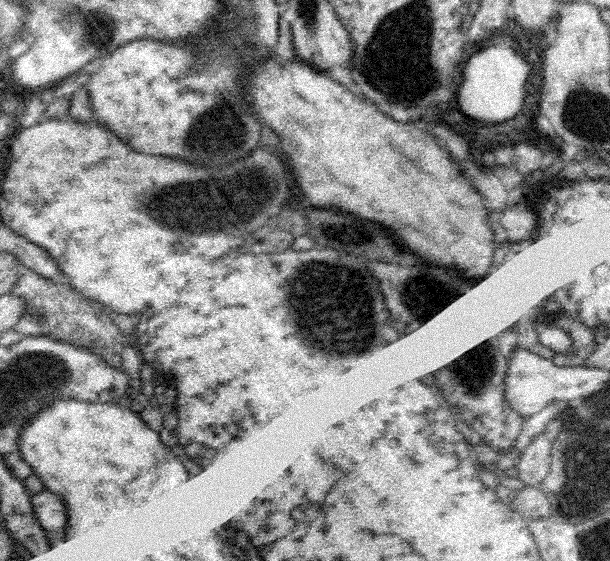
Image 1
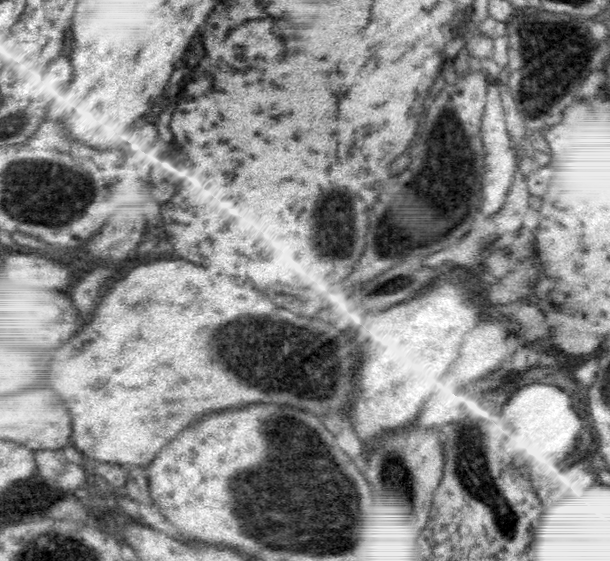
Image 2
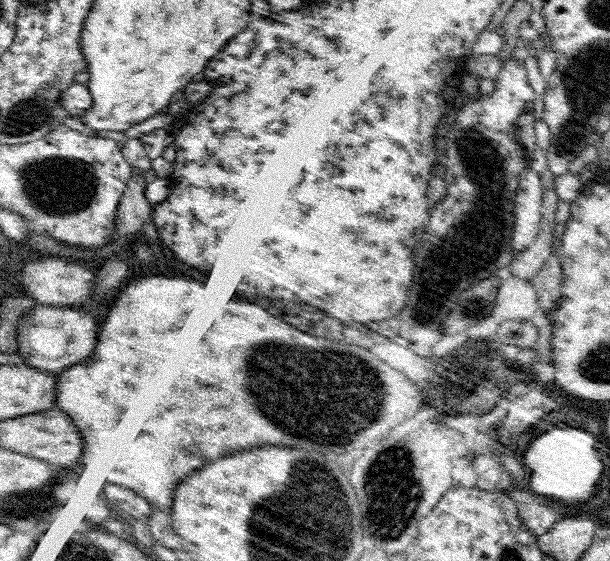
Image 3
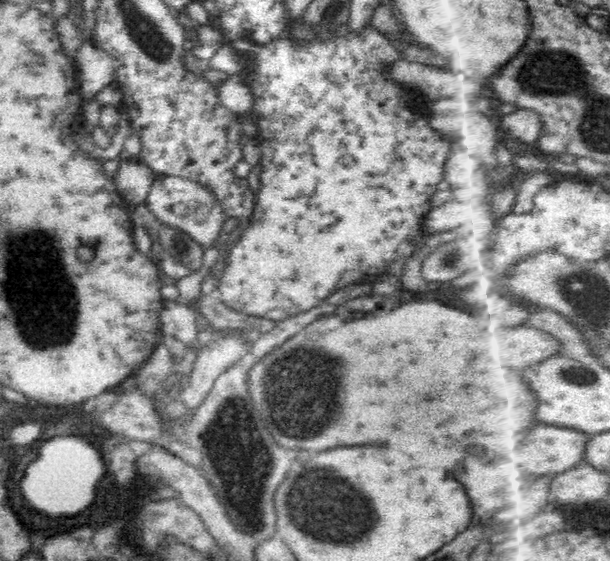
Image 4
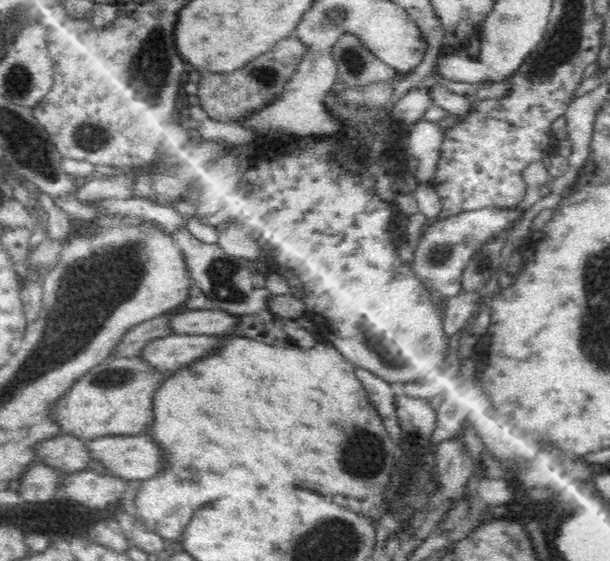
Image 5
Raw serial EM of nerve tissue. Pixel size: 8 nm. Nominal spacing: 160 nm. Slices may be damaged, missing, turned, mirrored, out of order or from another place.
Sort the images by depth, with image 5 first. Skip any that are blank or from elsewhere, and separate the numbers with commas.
5, 4, 3, 2, 1

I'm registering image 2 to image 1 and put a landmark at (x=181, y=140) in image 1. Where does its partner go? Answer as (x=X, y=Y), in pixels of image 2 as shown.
(x=232, y=416)

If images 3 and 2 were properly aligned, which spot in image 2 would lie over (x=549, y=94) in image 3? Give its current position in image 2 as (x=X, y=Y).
(x=517, y=67)

